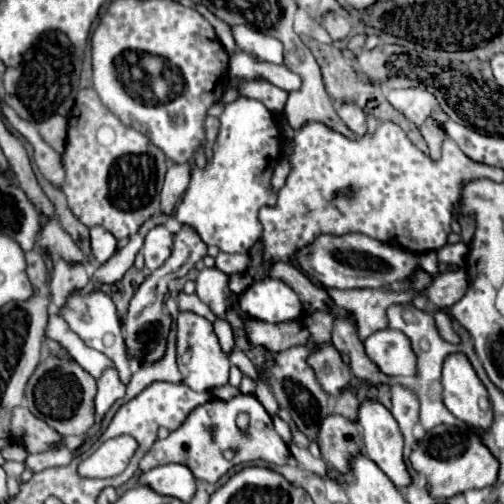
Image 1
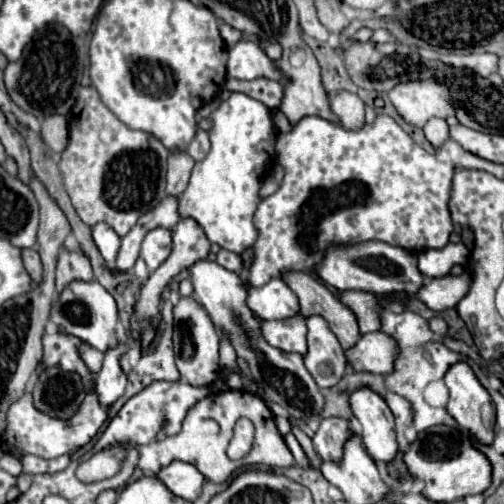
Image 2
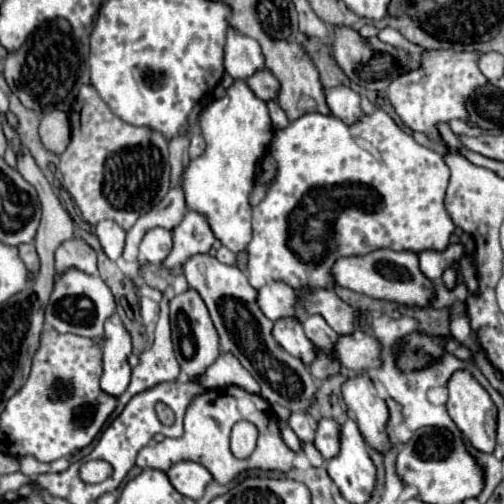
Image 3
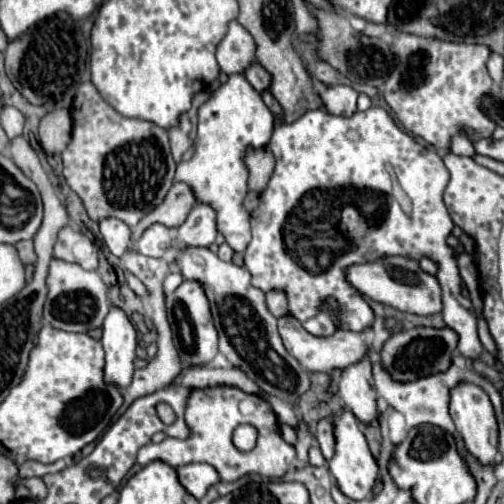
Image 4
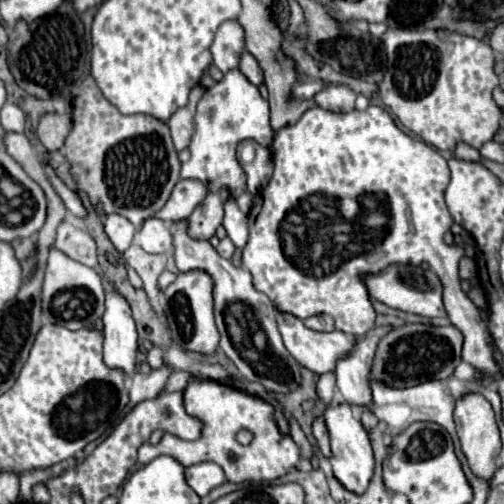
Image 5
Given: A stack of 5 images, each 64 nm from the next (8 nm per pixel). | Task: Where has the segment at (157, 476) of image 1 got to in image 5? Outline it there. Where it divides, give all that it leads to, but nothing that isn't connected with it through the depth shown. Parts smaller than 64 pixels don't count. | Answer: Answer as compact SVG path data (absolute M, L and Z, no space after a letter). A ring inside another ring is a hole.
M202 462L202 464L194 464L186 468L186 482L198 496L206 496L212 488L224 484L226 480L218 464Z

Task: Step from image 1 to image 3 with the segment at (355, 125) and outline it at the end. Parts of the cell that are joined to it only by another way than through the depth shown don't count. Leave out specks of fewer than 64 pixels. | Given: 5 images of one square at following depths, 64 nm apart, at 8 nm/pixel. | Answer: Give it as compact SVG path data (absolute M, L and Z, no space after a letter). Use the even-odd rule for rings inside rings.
M348 86L326 90L326 102L332 116L340 118L344 124L356 124L364 116L360 108L360 94Z

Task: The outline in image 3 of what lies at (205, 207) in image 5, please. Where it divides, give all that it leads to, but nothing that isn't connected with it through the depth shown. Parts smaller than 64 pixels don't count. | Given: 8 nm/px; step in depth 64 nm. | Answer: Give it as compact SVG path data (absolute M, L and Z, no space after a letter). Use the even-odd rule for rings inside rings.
M186 212L184 220L172 232L174 248L162 262L162 270L166 272L176 270L194 254L208 254L214 244L212 230L208 228L208 224L204 224L204 216L196 216L196 212Z

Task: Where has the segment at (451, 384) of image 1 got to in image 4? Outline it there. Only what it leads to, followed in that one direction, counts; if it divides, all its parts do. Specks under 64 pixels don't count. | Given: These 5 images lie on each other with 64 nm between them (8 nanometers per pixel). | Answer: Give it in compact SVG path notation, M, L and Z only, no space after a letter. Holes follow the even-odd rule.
M458 382L450 390L450 416L456 424L456 430L464 438L466 448L480 462L484 462L484 464L494 462L494 456L498 452L498 422L496 422L496 414L494 414L494 408L492 408L492 402L490 402L488 394L476 384Z

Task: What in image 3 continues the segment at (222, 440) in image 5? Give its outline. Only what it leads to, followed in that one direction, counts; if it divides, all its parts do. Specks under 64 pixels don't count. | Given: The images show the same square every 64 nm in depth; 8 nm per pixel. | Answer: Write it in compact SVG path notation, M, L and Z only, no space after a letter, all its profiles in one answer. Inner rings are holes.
M226 386L216 390L206 390L196 396L196 400L188 406L184 418L184 434L180 438L166 438L162 442L150 442L138 452L136 464L146 470L168 470L172 464L190 460L202 464L218 484L228 484L242 470L280 470L286 472L292 468L294 452L284 444L278 428L278 418L272 406L258 394L250 394L238 386ZM238 420L248 420L258 428L258 444L256 450L246 460L236 460L230 454L230 430Z

